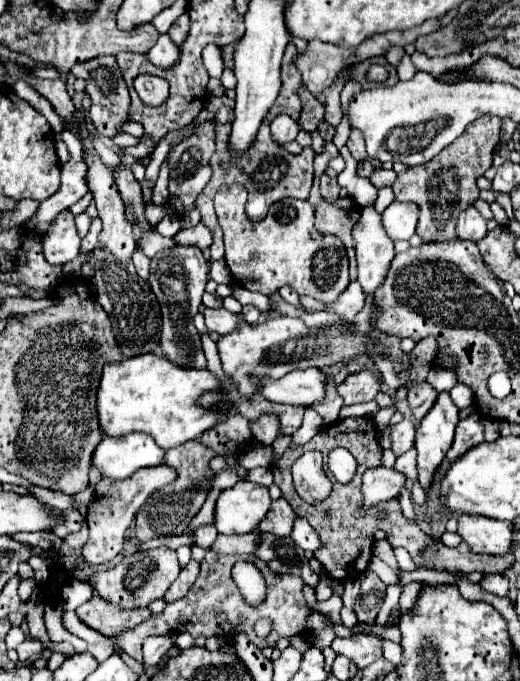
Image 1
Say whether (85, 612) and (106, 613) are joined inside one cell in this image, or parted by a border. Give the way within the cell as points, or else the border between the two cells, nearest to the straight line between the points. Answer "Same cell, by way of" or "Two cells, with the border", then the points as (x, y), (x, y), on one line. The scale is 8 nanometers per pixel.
Same cell, by way of (94, 605)

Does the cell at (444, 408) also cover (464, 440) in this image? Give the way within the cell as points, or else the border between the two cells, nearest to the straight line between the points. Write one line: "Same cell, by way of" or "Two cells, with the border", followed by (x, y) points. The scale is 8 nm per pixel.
Two cells, with the border (446, 458), (448, 450), (450, 450), (450, 448), (452, 447), (453, 439), (455, 436), (455, 429), (458, 425), (459, 419)

